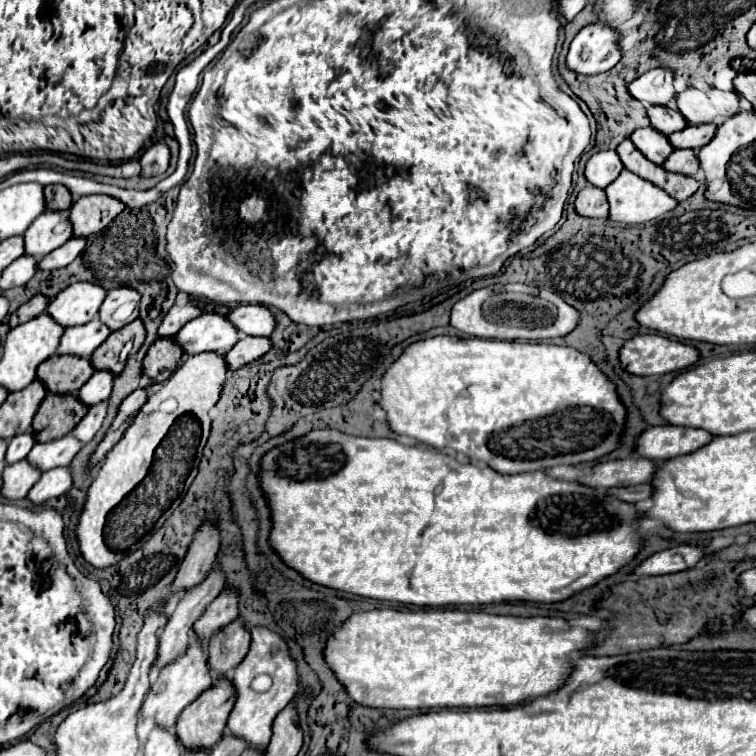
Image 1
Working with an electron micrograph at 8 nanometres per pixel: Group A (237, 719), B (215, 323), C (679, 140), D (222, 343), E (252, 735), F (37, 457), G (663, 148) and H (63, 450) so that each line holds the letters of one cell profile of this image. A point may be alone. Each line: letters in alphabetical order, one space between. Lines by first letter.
A E
B D
C
F H
G

